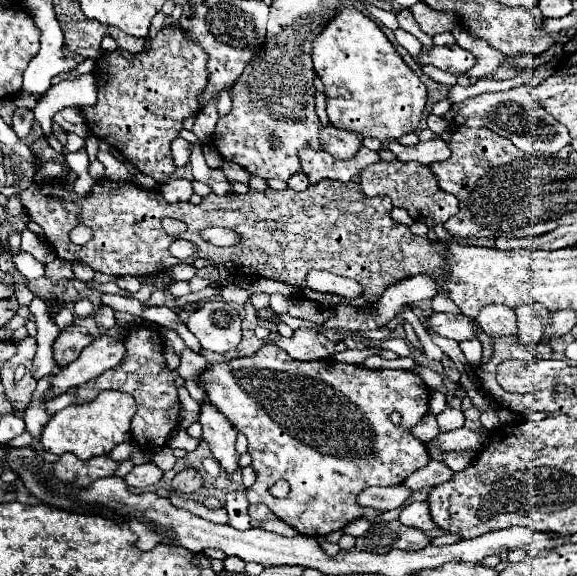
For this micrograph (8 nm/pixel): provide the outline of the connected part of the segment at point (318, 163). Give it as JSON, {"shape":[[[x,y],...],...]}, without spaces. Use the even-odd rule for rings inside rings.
{"shape":[[[361,147],[359,153],[351,161],[339,161],[331,157],[327,151],[313,151],[303,149],[303,173],[309,175],[309,181],[315,183],[319,179],[339,179],[339,181],[351,181],[357,177],[367,165],[377,163],[379,151],[371,151],[367,147]]]}

